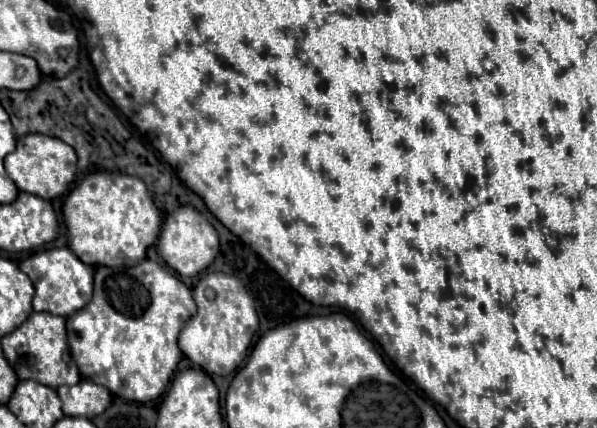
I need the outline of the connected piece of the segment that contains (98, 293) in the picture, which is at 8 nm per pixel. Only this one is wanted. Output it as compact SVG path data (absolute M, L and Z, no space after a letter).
M146 259L136 267L126 269L98 267L94 275L94 295L90 305L66 319L68 343L78 371L84 379L106 387L112 395L118 395L122 399L148 403L166 391L170 377L182 359L182 353L178 349L178 333L192 315L196 315L196 303L190 289L156 261Z

